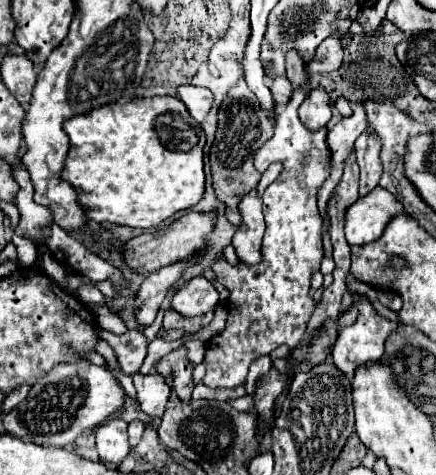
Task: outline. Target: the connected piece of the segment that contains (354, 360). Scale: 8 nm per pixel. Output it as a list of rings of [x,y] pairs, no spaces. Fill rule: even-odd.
[[[355,299],[351,303],[351,307],[357,309],[357,319],[337,333],[337,341],[335,341],[333,349],[331,349],[333,365],[337,369],[341,369],[345,375],[353,375],[355,367],[359,367],[363,363],[377,363],[383,357],[383,345],[385,345],[387,335],[391,331],[395,331],[395,327],[397,327],[397,323],[377,315],[367,299]]]

